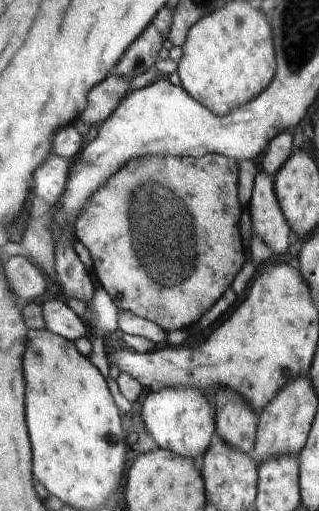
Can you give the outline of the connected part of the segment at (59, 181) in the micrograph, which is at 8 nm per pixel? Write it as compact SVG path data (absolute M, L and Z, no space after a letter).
M58 157L48 159L48 163L44 163L40 171L36 171L34 195L38 195L38 199L42 199L48 205L59 203L64 187L67 187L66 177L68 177L68 163Z

